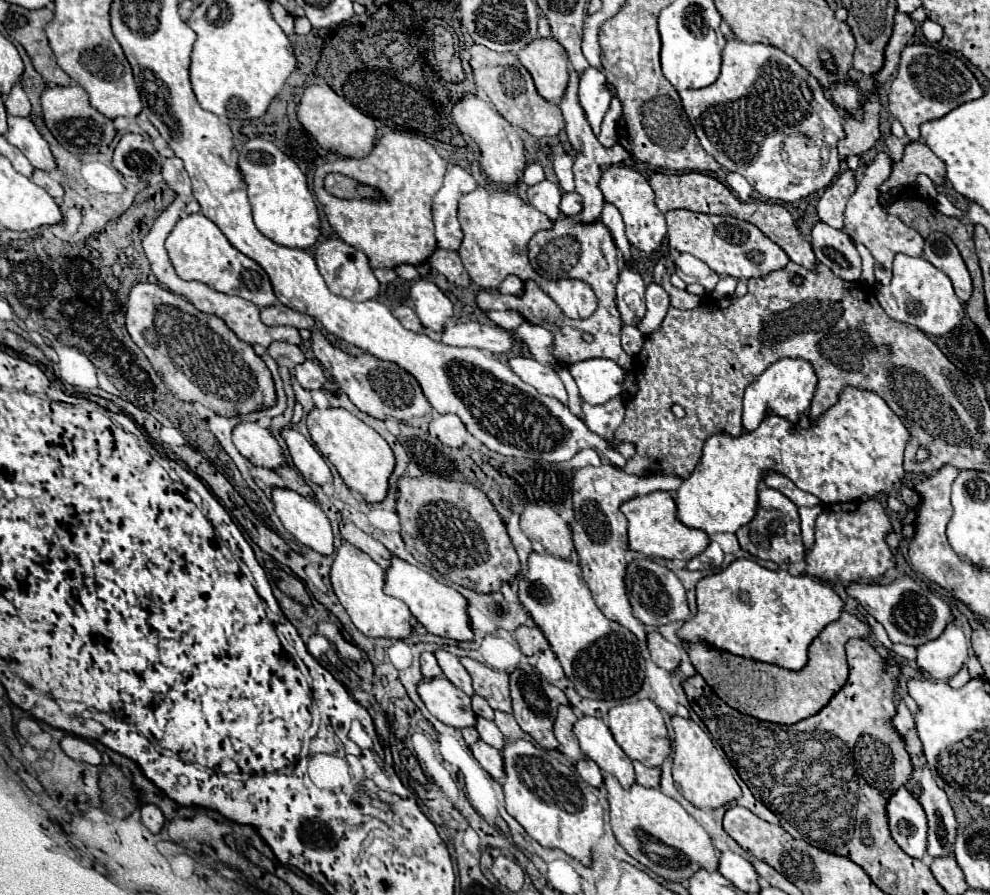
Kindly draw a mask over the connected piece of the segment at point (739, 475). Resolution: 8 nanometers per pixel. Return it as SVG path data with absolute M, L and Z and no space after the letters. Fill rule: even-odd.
M844 387L838 401L814 419L814 423L792 423L780 415L768 413L756 431L742 431L738 437L732 437L726 431L710 435L704 443L700 463L678 489L678 519L684 525L706 531L708 535L736 533L742 525L748 525L754 519L758 507L758 485L770 471L786 475L798 489L816 495L824 505L890 493L906 475L904 449L908 441L910 431L880 395L858 387Z

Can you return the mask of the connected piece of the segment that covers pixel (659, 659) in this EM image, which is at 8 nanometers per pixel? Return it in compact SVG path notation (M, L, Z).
M658 631L648 633L648 649L650 649L650 659L652 663L656 663L658 667L666 669L666 671L674 671L680 663L680 647L666 641Z

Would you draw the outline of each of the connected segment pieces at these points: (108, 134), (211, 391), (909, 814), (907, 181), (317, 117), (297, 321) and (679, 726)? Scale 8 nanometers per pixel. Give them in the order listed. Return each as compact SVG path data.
M52 85L42 93L42 109L44 109L44 121L46 127L52 131L52 135L58 139L58 143L76 155L96 153L102 145L112 143L116 129L108 117L104 117L100 111L96 111L90 101L88 93L82 87L58 87Z
M152 283L134 285L128 299L126 329L132 341L150 359L152 367L162 377L166 387L174 393L174 397L190 403L202 403L204 407L212 409L222 417L248 415L252 411L262 411L276 405L276 391L270 369L254 353L252 345L240 341L220 317L198 311L190 301L182 299L180 295Z
M906 787L894 791L886 805L890 833L904 853L922 859L926 855L926 815Z
M910 141L906 145L902 161L894 165L892 175L880 185L880 191L890 191L894 187L902 189L906 185L912 185L916 181L918 173L928 175L934 183L944 183L946 165L940 157L934 155L934 151L926 143Z
M326 83L310 85L304 91L302 101L298 105L298 121L318 141L322 149L340 153L342 157L362 159L368 157L370 151L374 149L374 141L376 141L374 119L358 111L354 105L346 101L346 98L336 95Z
M192 213L188 217L182 217L176 223L176 227L166 239L166 251L178 277L202 281L214 287L216 291L222 291L228 295L240 295L256 303L258 307L264 307L260 317L266 325L290 325L296 329L314 329L314 319L310 315L298 313L282 303L276 303L276 295L266 271L254 259L246 257L234 245L230 245L230 241L218 229L218 225L212 223L208 217L204 217L202 213Z
M674 715L672 727L676 733L674 739L674 763L672 763L672 775L674 783L680 787L680 793L700 809L716 809L722 807L742 795L742 789L738 781L734 779L734 767L732 763L720 755L720 751L710 741L708 733L702 731L692 719L684 719Z

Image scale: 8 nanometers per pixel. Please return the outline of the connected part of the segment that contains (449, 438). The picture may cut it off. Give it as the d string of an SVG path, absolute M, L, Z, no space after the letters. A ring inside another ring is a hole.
M436 415L430 423L430 433L436 435L448 447L462 447L466 437L466 427L458 415Z

